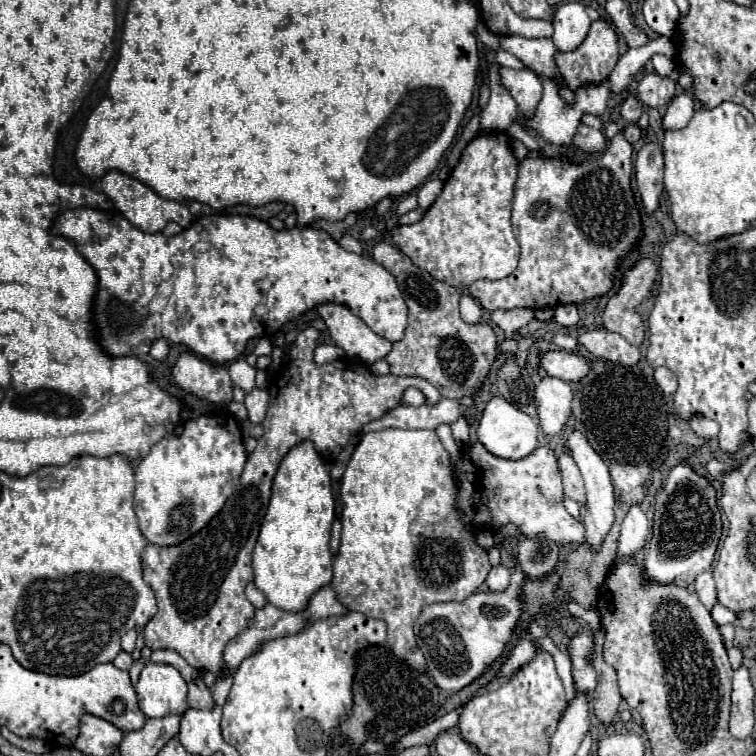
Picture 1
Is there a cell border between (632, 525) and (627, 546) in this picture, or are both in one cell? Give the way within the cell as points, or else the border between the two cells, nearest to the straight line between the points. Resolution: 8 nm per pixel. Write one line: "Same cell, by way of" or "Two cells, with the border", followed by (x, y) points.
Same cell, by way of (629, 535)

